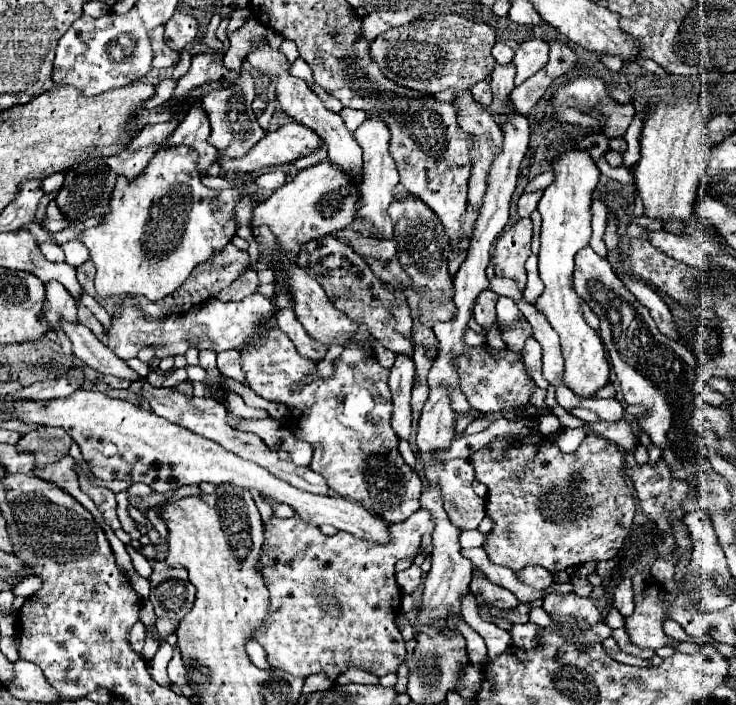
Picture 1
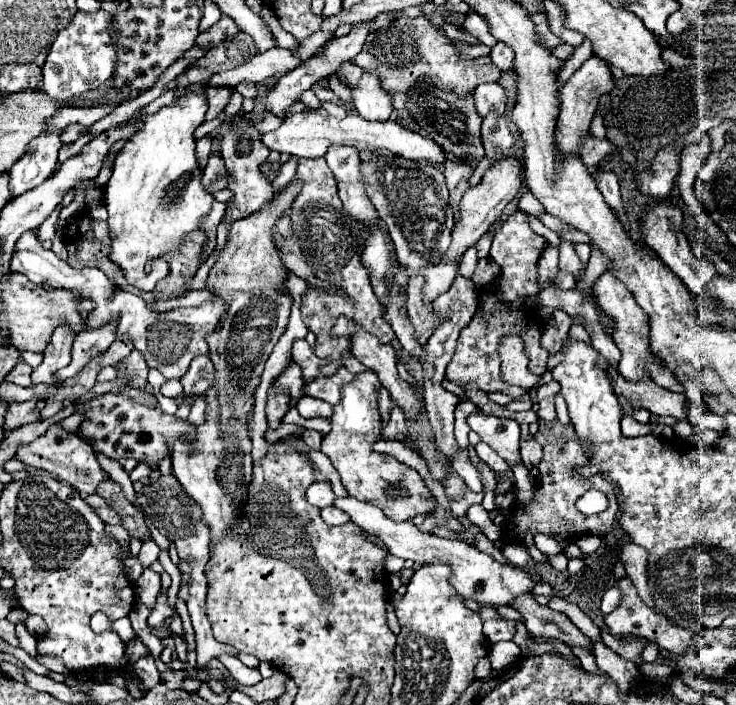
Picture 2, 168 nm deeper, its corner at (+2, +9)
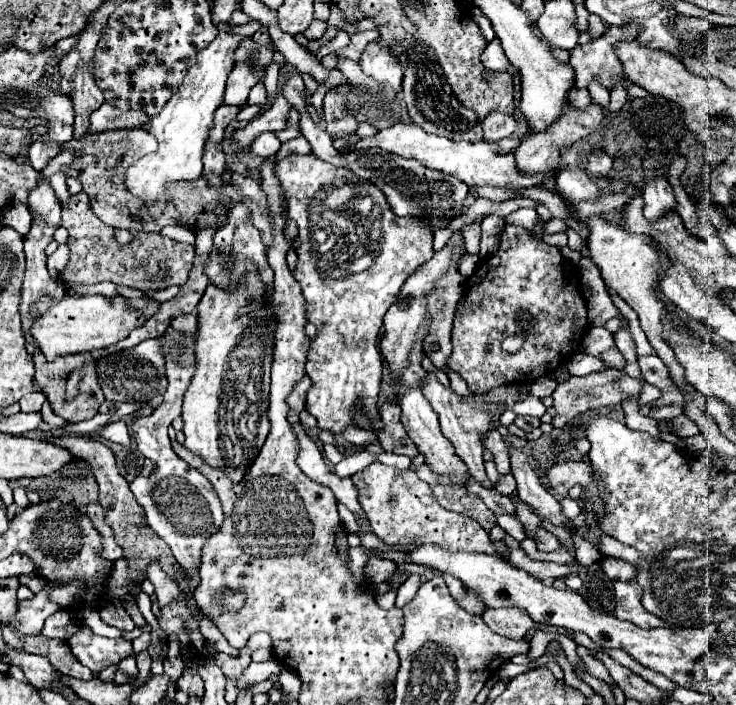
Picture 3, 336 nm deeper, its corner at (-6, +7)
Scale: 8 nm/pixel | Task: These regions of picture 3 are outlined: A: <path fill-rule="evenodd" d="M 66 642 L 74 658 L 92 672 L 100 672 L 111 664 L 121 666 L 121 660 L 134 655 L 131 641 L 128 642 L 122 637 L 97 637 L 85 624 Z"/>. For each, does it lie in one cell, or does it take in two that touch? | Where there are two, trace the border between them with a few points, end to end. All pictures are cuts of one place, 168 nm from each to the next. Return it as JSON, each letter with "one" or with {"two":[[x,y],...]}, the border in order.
{"A":"one"}

